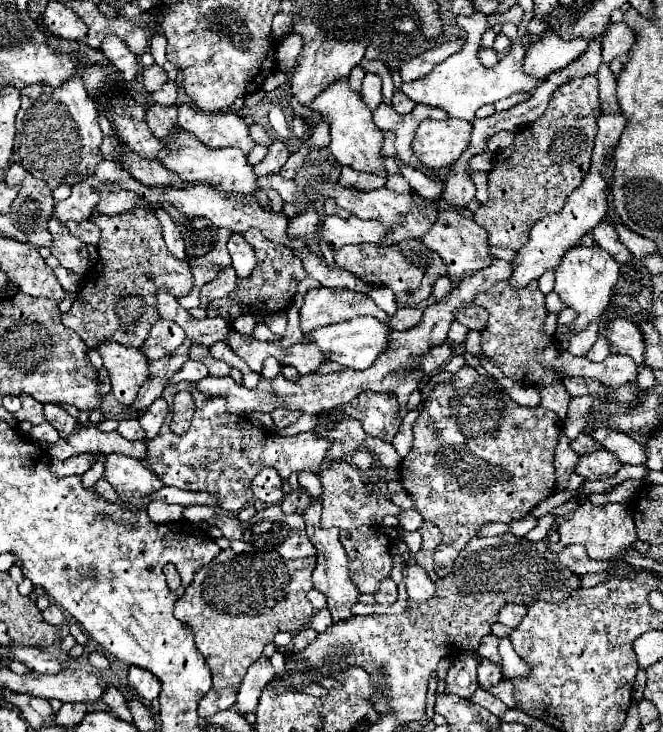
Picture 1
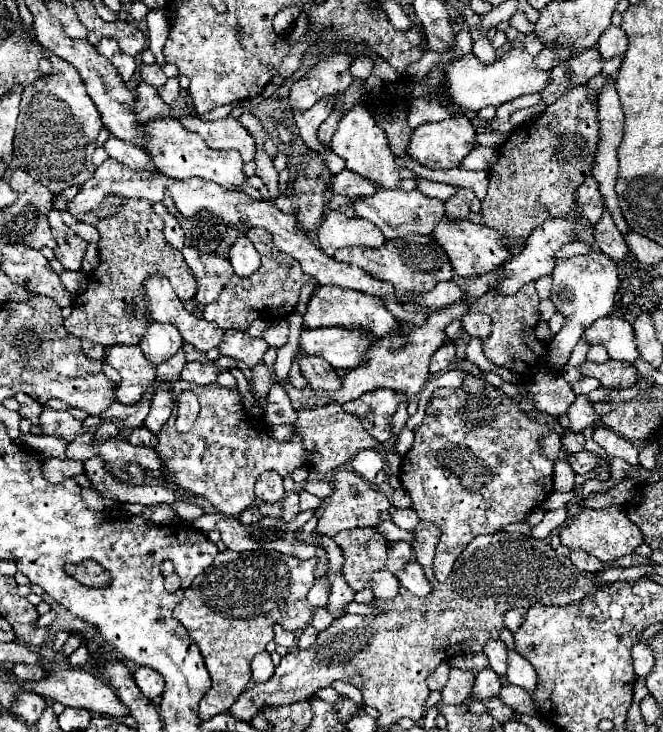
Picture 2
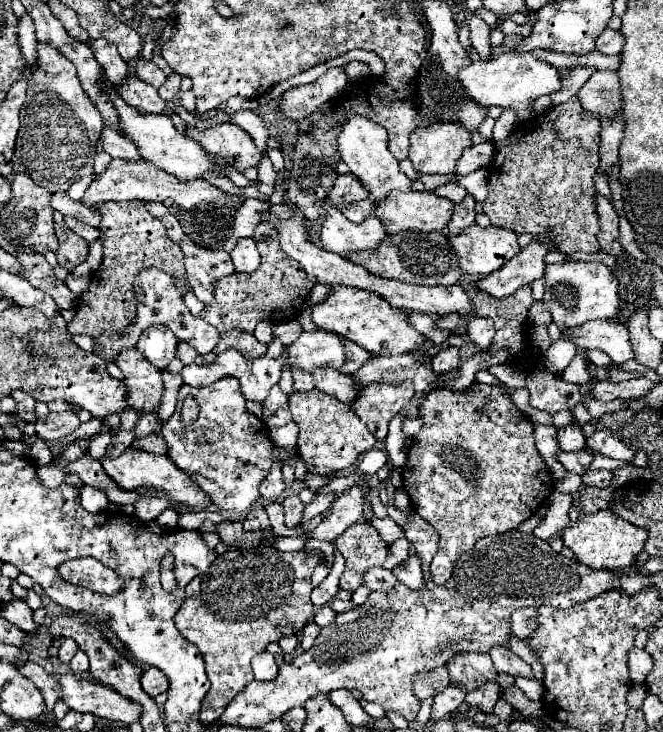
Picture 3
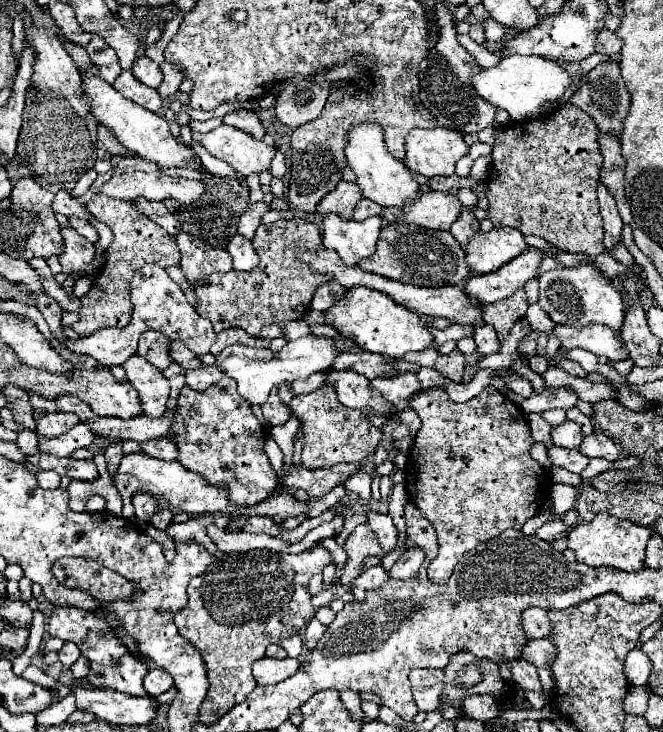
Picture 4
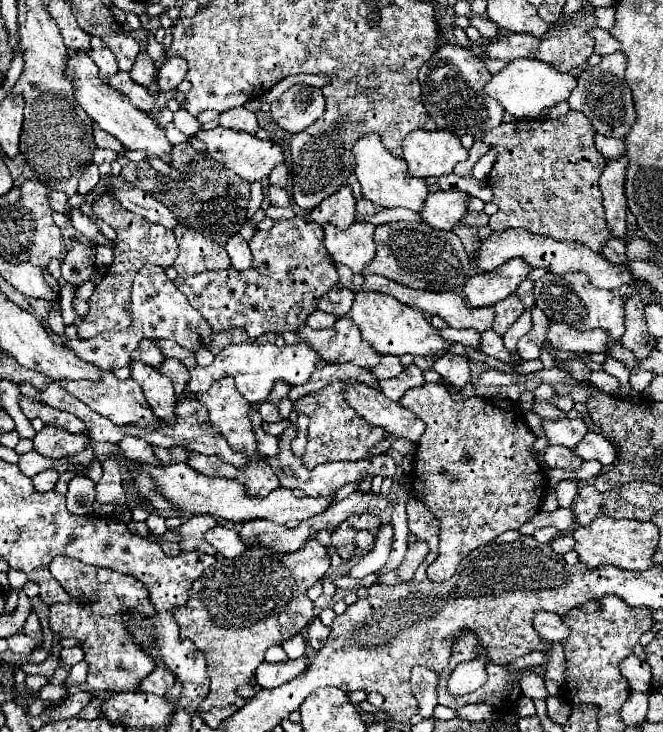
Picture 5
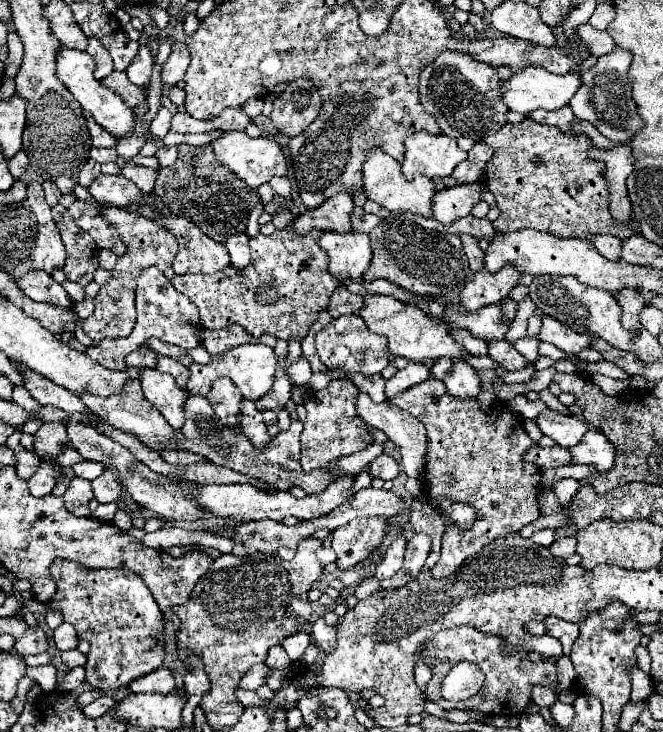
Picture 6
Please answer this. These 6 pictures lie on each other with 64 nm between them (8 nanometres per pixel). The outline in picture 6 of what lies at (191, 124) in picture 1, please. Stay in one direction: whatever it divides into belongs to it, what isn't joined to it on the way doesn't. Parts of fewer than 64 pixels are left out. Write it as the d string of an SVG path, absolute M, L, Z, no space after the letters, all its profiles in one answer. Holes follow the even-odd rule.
M226 132L222 138L212 142L216 158L228 166L238 178L242 178L250 188L258 188L264 182L270 182L274 176L286 176L286 158L280 146L268 138L250 138L244 132Z

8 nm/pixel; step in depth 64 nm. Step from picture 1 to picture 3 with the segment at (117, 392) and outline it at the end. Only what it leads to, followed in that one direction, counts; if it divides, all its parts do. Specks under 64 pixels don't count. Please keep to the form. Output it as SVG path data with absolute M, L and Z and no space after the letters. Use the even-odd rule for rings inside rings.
M136 348L124 350L118 356L116 366L124 372L124 382L128 386L128 404L138 412L156 412L164 392L162 372L156 366L148 364L148 360L144 360Z

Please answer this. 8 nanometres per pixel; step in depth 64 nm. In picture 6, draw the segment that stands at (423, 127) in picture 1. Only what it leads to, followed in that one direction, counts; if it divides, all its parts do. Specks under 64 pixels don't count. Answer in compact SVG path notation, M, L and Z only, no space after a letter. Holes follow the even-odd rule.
M416 132L406 138L406 158L402 162L402 174L412 180L416 174L428 178L444 178L454 172L454 168L466 160L466 152L458 148L456 140L440 134L432 136L428 132Z

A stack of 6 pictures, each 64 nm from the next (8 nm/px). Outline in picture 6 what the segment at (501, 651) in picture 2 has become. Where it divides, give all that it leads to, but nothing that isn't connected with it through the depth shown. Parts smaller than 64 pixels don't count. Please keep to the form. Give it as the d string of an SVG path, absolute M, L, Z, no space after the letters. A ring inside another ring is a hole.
M536 686L532 688L532 700L536 706L540 708L552 708L552 704L556 702L556 692L552 692L550 688L542 688L542 686Z

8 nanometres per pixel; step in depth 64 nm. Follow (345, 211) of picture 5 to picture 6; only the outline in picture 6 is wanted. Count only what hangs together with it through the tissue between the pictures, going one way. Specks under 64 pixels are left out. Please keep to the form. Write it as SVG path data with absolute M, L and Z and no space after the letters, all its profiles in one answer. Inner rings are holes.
M340 192L328 198L314 210L306 210L298 218L294 218L292 228L296 234L308 234L310 230L318 228L322 232L348 232L350 230L350 212L354 208L352 198L346 192Z

